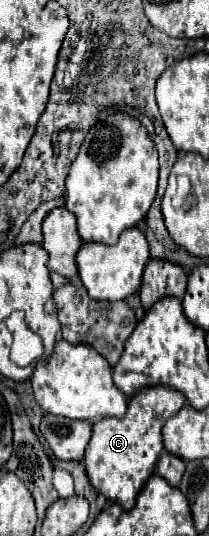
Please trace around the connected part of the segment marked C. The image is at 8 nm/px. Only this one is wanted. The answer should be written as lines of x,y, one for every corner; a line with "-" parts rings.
148,387
140,393
136,393
130,403
128,411
122,419
100,419
92,427
92,439
88,443
86,455
84,455
84,465
86,465
86,475
92,483
92,487
102,493
108,501
118,503
122,509
132,509
136,503
136,497
148,477
154,473
154,465
164,449
162,445
162,427
168,417
176,415
178,409
186,399
182,397
180,391
168,389
168,387

